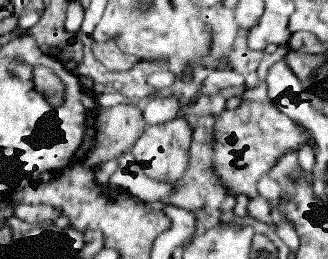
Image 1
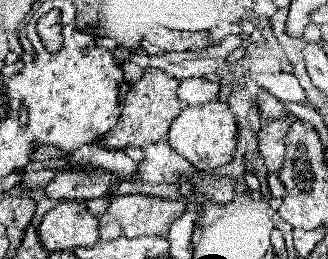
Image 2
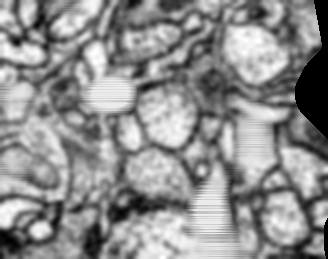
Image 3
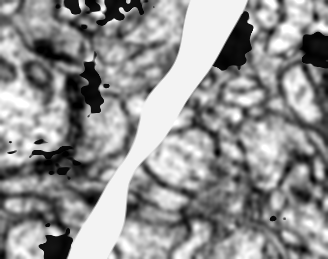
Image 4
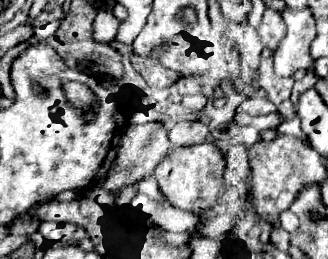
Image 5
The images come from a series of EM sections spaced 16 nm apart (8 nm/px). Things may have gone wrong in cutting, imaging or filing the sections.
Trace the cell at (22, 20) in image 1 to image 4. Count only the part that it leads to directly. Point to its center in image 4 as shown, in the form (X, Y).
(10, 7)

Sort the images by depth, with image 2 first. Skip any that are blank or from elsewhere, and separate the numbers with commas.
2, 3, 4, 5, 1

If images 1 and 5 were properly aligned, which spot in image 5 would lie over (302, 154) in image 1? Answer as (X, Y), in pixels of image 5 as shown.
(324, 192)

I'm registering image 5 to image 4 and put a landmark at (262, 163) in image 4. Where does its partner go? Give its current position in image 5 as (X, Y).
(271, 183)

